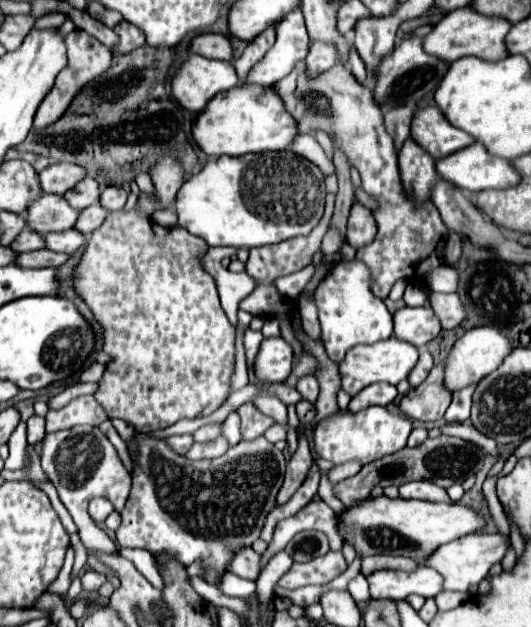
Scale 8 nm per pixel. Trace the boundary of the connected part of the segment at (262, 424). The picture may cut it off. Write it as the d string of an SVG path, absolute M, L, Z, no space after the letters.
M251 402L243 404L243 406L237 410L237 414L239 414L239 418L241 418L241 434L245 436L245 440L255 440L255 438L263 436L263 432L265 432L271 424L275 424L273 418L263 416L261 412L257 412L257 408L255 408Z

